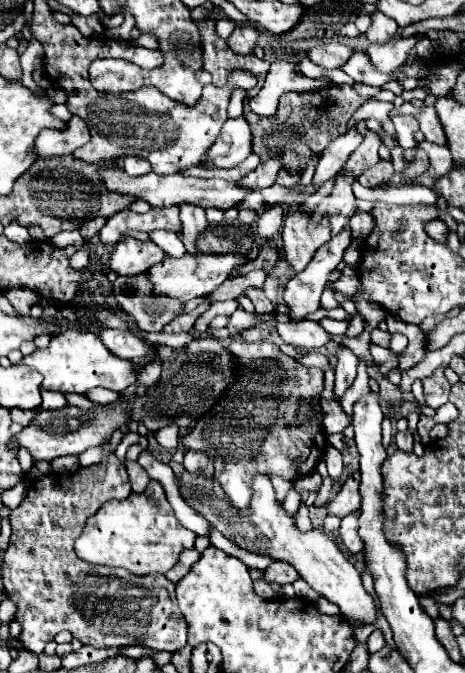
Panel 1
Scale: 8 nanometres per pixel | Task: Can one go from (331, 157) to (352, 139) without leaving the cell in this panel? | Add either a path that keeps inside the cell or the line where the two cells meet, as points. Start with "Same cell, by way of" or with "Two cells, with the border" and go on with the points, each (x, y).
Same cell, by way of (342, 150)

